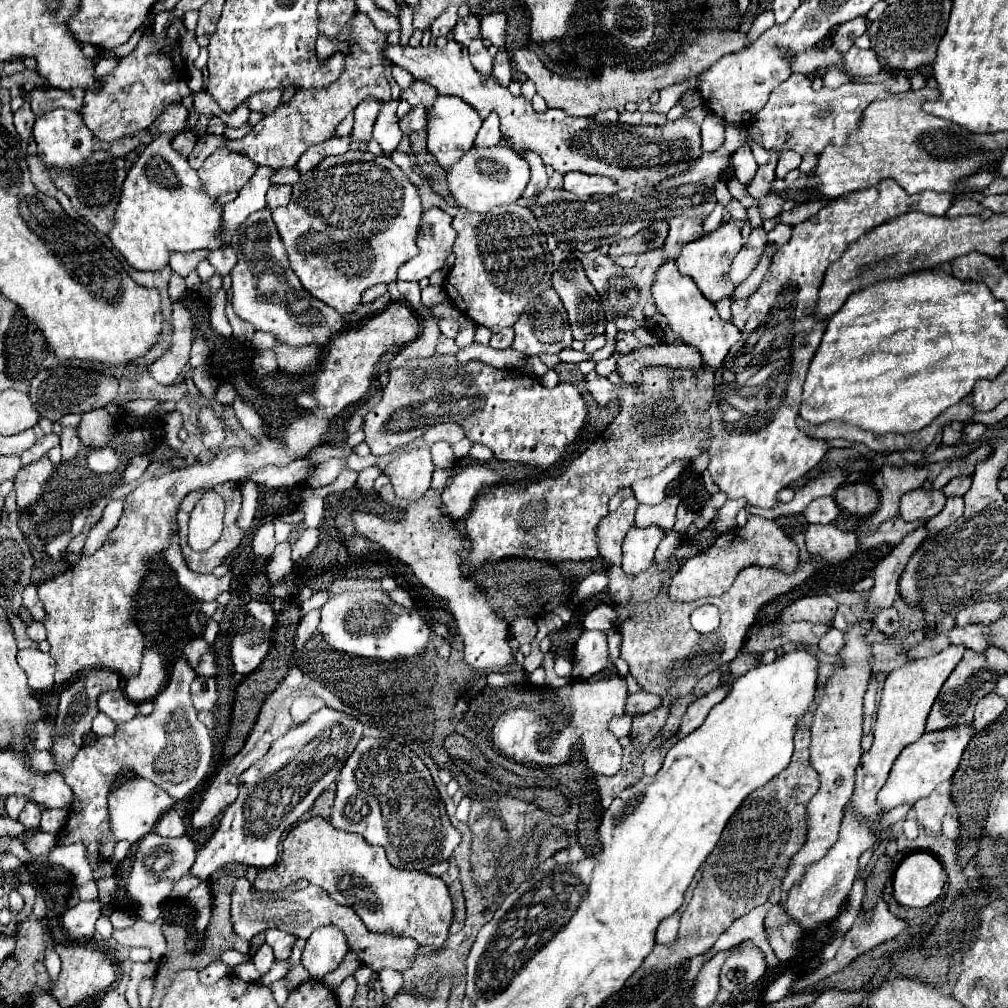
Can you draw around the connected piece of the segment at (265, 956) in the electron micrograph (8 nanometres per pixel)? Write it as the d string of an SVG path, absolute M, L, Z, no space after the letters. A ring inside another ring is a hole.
M268 944L260 946L260 950L252 956L252 962L254 962L254 966L256 966L256 970L258 970L260 974L266 974L266 972L270 970L272 962L274 962L274 952L272 952L272 948L270 948Z

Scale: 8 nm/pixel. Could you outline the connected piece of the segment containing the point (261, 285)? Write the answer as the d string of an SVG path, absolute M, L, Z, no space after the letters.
M268 208L258 210L244 224L240 224L236 234L232 236L230 246L238 256L238 264L230 272L232 306L234 312L242 320L250 322L256 330L272 332L280 342L292 346L326 346L326 342L330 342L330 338L334 338L346 326L336 310L316 300L302 288L298 276L288 264L284 242L272 222Z

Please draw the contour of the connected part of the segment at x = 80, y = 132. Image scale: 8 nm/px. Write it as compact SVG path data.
M56 108L50 112L44 112L34 122L34 140L38 144L38 154L42 156L46 168L58 168L58 170L72 170L78 168L92 152L94 152L94 136L86 128L82 116L72 110Z

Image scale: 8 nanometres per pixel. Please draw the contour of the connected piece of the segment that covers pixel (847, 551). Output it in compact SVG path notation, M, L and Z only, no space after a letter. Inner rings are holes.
M810 524L806 530L806 548L828 564L838 564L856 552L858 538L854 532L838 530L834 524Z

